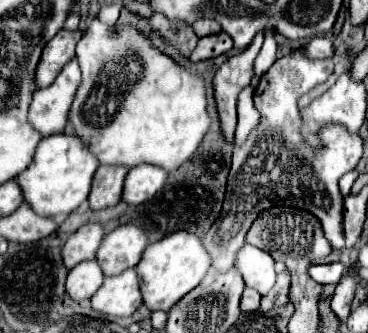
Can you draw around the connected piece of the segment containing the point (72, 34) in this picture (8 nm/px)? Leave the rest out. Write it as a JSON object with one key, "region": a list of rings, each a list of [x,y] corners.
{"region":[[[60,29],[44,47],[42,61],[36,69],[36,83],[40,87],[48,87],[56,75],[62,71],[62,67],[74,57],[76,41],[80,39],[80,31],[66,31]]]}

